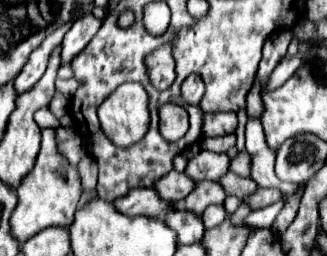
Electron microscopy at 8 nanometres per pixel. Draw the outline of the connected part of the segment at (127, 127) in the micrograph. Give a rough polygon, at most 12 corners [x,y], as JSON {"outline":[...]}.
{"outline":[[122,84],[98,110],[118,146],[150,124],[148,92]]}

